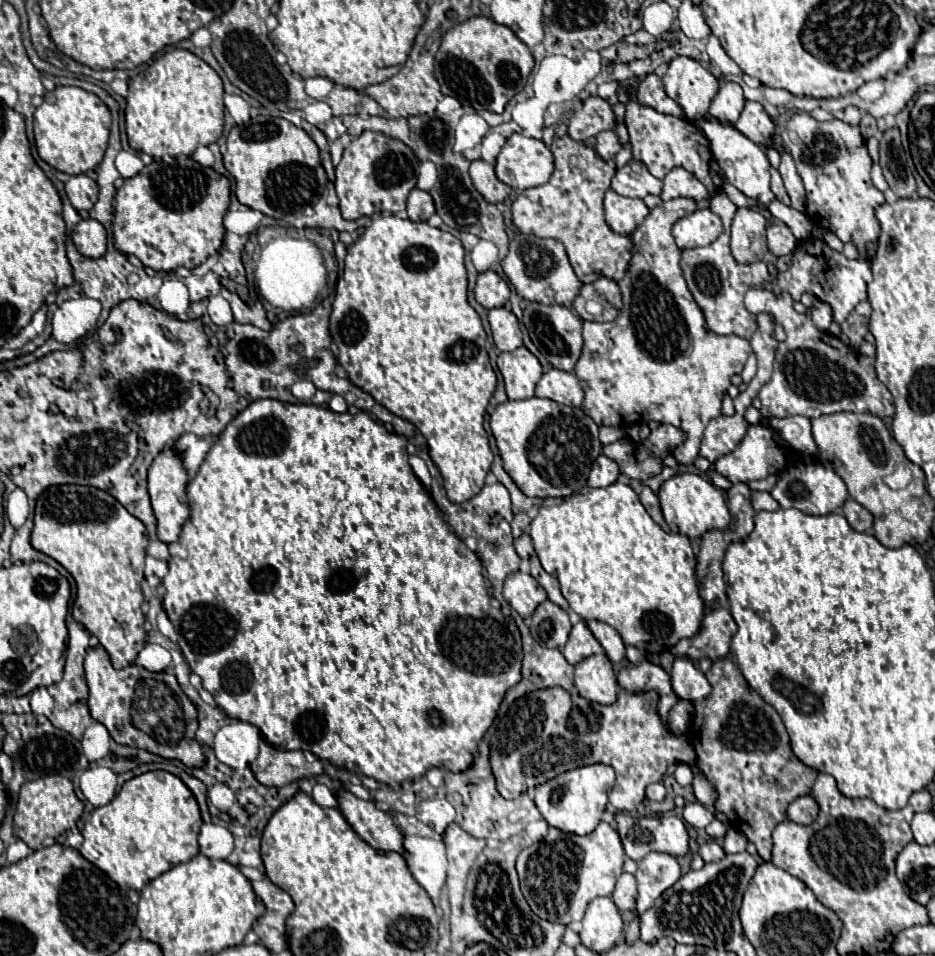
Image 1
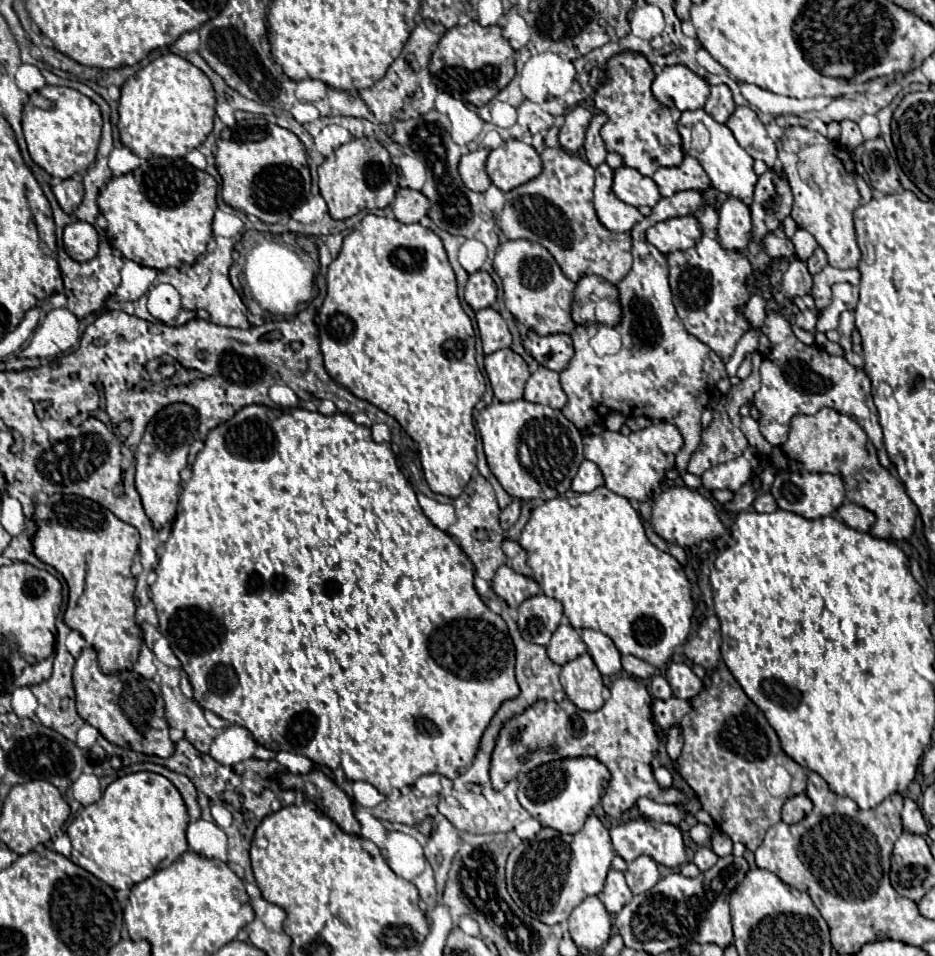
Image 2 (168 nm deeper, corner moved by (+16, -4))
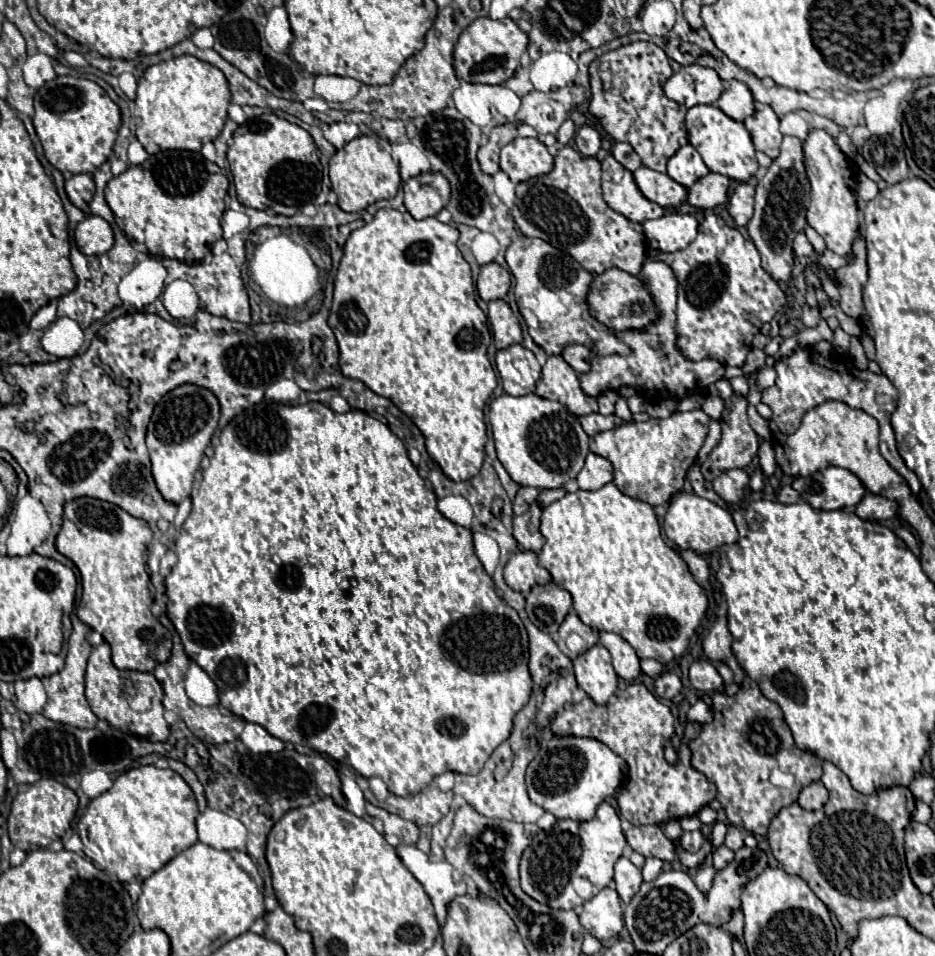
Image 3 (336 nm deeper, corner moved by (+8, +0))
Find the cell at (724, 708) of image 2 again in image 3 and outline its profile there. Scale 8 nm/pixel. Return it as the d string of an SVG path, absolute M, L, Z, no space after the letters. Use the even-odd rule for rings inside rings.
M746 677L734 697L716 691L712 695L714 721L702 725L700 735L690 741L692 767L706 775L718 789L718 801L726 809L726 817L732 825L744 827L754 835L766 835L770 821L776 813L794 803L802 787L822 777L822 759L814 753L802 751L792 739L792 731L786 725L780 707L766 699L756 681ZM772 769L790 771L796 777L792 789L778 789L770 783Z

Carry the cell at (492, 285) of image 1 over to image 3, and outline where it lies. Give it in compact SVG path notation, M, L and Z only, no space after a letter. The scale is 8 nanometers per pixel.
M498 263L482 265L476 287L478 287L480 297L486 303L494 301L494 299L504 299L510 289L510 273L504 267L500 267Z

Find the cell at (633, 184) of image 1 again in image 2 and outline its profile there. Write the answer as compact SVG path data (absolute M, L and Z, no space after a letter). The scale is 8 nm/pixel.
M618 167L614 169L614 181L612 181L612 193L634 207L648 205L654 207L660 199L658 187L650 177L640 175L632 167Z

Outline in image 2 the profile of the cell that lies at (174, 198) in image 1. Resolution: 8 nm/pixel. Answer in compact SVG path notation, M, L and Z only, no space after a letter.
M158 157L154 161L142 161L142 165L128 175L110 179L98 195L98 207L108 221L106 235L112 247L122 253L122 257L156 271L166 271L170 267L192 265L194 259L198 259L198 255L206 253L206 245L212 239L216 191L218 183L206 171L194 169L184 159Z

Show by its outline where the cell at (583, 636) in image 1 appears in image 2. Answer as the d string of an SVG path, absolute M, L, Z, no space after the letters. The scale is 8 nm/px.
M560 625L554 631L552 641L546 647L546 651L548 651L548 657L556 665L564 665L564 663L576 659L578 655L582 655L586 651L586 645L584 645L580 633L572 625Z

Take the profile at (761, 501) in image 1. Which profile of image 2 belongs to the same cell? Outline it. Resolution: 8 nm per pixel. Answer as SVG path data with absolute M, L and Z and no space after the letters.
M764 493L764 495L758 495L758 497L756 497L756 501L752 503L752 509L758 511L758 513L772 513L772 511L776 511L778 507L776 507L772 495L770 495L770 493Z

